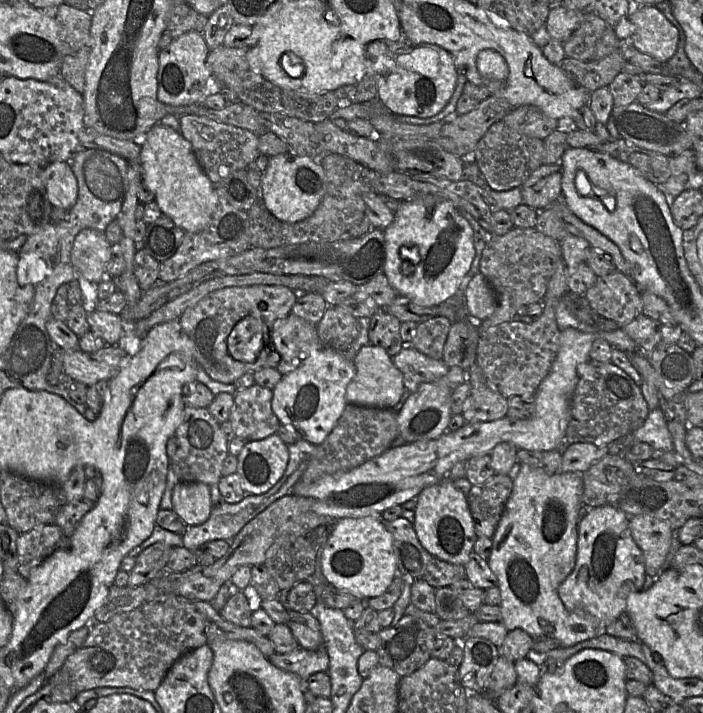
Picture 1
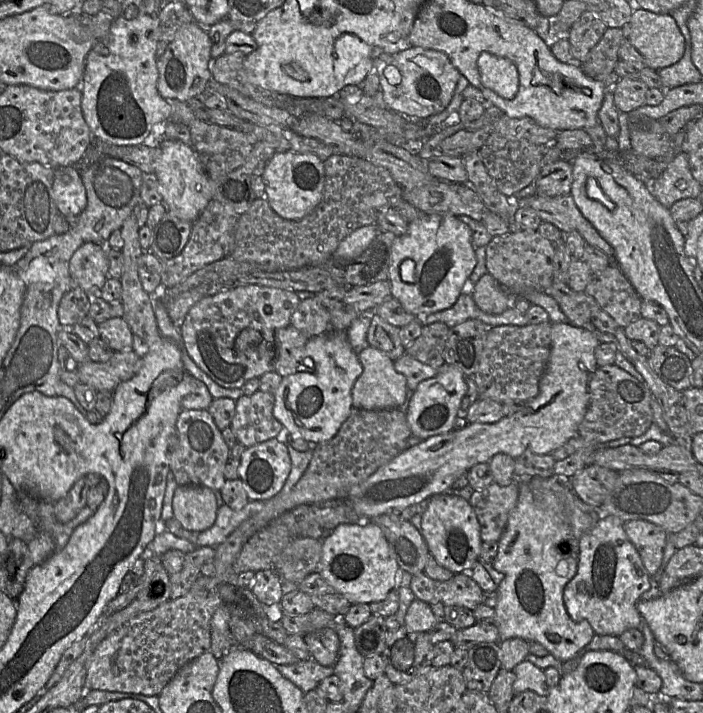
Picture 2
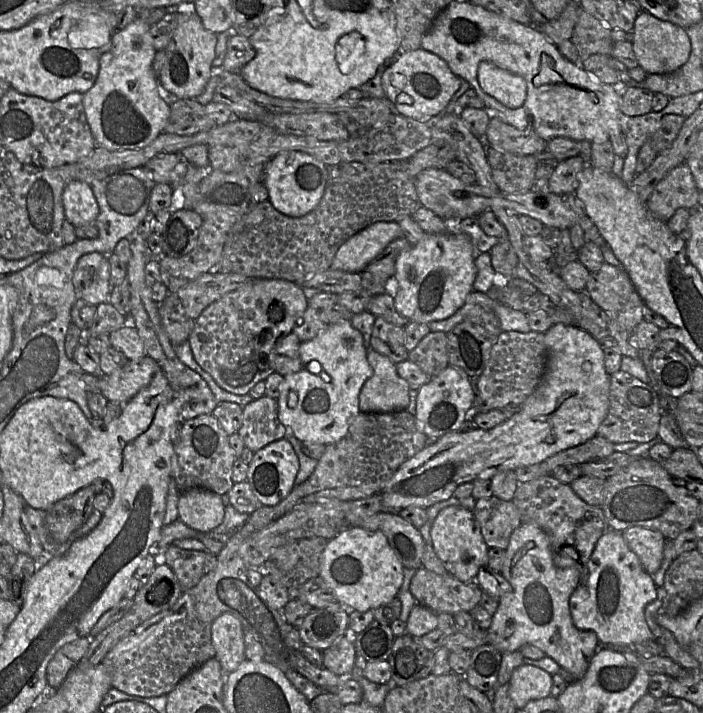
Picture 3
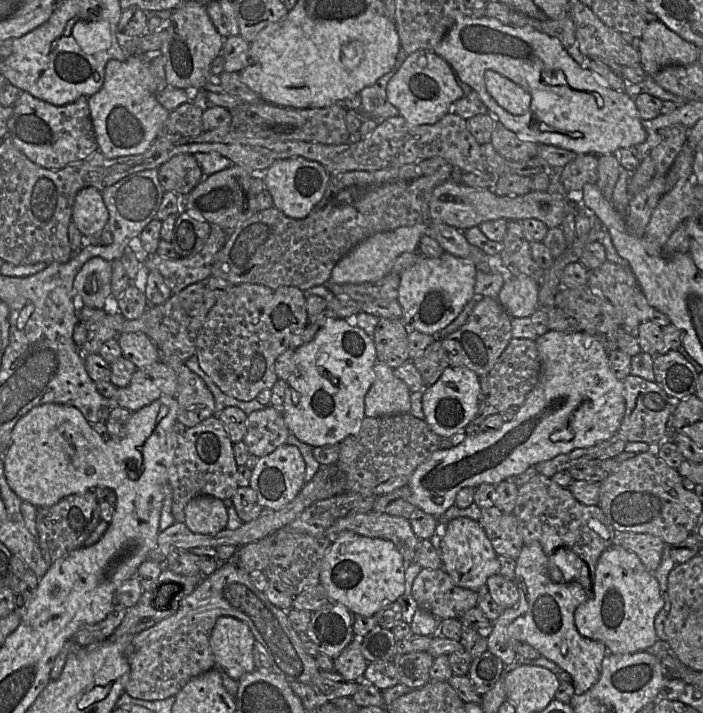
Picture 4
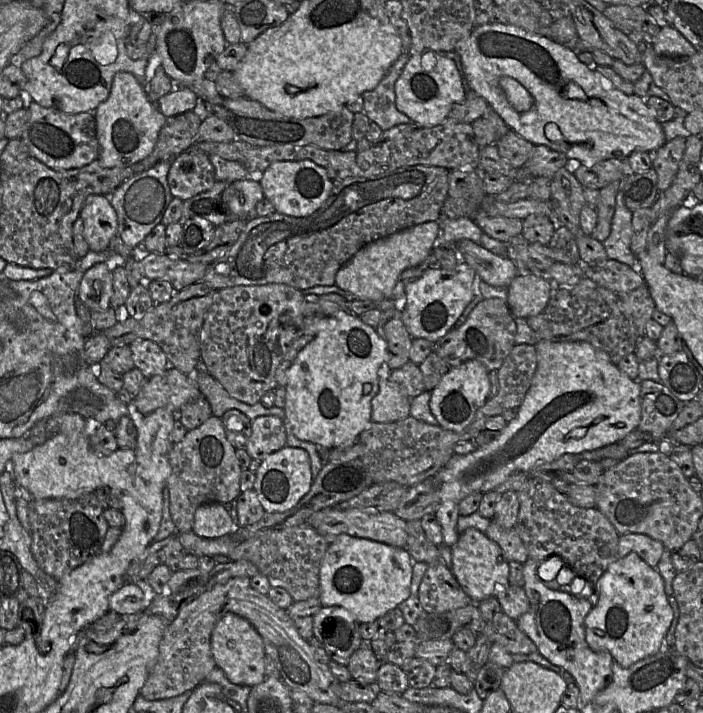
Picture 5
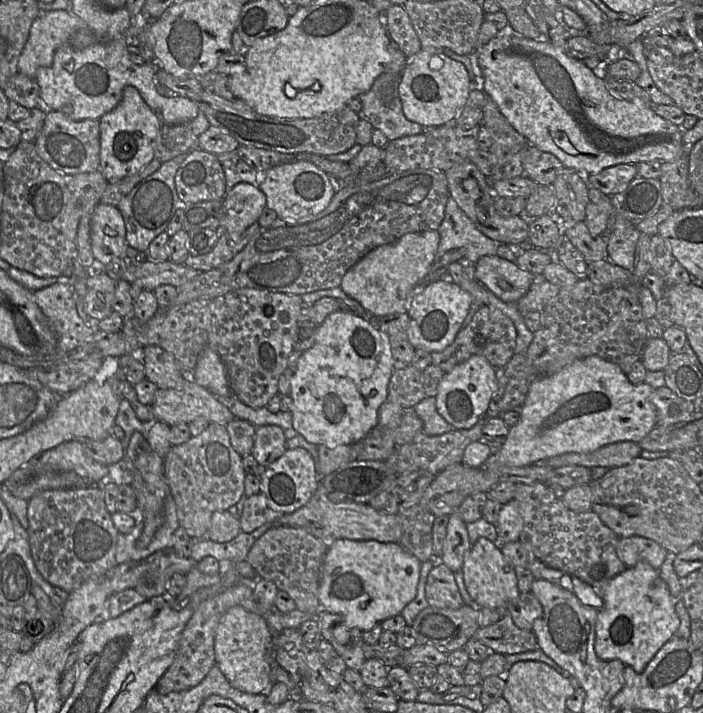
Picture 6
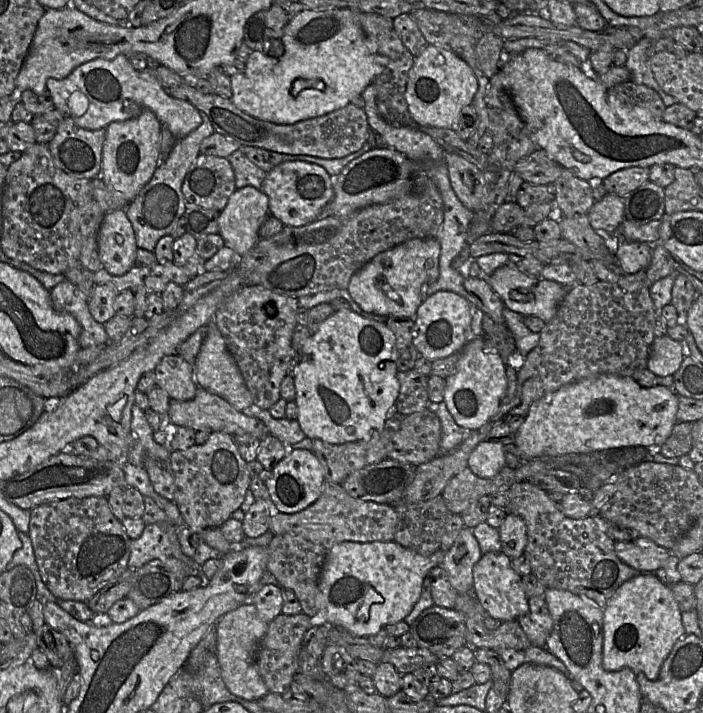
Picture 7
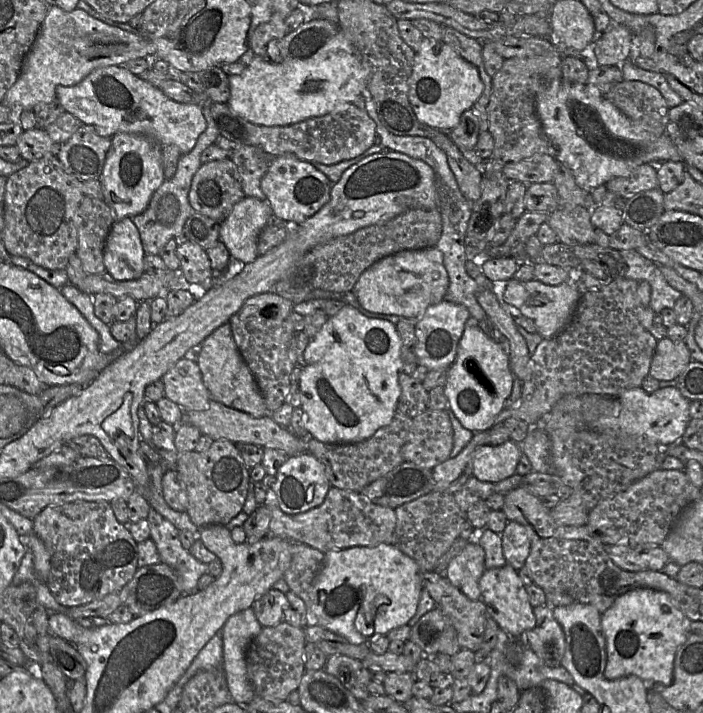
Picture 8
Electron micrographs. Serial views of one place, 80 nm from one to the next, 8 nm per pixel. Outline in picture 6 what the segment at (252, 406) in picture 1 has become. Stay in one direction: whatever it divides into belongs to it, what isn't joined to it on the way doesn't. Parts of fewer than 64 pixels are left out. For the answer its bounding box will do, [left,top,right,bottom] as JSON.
[251,425,287,467]

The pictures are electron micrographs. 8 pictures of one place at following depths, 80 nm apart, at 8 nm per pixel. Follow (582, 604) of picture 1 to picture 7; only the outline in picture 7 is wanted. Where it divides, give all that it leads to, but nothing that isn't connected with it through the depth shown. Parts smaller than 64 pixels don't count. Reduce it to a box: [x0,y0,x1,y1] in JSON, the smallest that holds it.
[602,573,685,680]

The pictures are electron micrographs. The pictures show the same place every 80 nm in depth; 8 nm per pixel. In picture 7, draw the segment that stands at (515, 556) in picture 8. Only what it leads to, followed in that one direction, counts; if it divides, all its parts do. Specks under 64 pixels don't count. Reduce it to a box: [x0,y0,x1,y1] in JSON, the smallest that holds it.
[499,512,527,559]

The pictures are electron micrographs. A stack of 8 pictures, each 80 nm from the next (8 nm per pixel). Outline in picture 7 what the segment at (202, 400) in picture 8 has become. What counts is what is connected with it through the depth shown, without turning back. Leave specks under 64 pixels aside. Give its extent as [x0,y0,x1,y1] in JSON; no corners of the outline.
[153,355,198,401]

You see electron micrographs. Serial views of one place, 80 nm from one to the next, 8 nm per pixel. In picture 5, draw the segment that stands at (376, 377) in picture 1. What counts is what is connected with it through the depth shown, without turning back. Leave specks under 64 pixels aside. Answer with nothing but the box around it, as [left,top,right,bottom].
[371,363,411,422]

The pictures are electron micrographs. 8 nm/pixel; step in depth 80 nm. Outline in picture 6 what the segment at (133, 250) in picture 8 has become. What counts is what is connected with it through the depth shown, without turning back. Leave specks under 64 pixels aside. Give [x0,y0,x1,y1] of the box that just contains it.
[91,202,127,266]

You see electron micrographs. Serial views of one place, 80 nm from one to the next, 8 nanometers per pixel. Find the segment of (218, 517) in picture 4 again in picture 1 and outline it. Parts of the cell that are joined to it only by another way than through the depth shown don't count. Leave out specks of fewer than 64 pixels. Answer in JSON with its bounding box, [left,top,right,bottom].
[172,482,214,525]

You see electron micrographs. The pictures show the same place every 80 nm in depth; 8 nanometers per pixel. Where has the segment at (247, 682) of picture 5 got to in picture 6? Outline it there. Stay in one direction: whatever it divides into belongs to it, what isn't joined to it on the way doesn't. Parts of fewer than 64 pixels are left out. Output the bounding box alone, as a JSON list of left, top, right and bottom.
[215,606,272,694]

